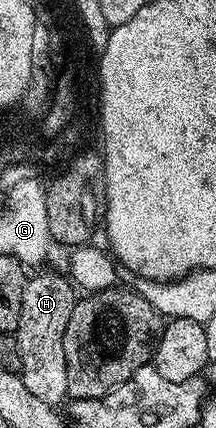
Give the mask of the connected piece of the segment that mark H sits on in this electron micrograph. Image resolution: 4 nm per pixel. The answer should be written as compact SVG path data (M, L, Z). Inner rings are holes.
M38 275L27 278L22 312L18 322L20 345L20 372L24 386L40 401L58 405L67 398L68 369L64 361L64 329L76 302L76 291L71 280L62 275ZM75 293L75 295L74 295Z

